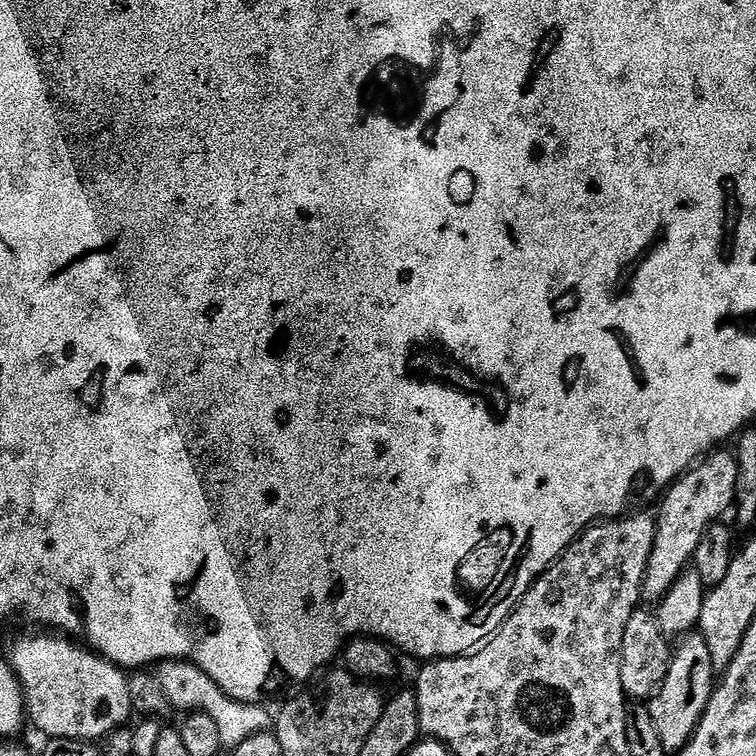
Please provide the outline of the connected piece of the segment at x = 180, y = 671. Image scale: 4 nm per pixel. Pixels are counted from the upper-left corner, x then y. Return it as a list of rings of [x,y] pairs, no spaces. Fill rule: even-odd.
[[[162,660],[155,665],[154,675],[162,694],[175,711],[177,708],[180,714],[205,712],[210,716],[218,726],[220,743],[225,749],[236,748],[246,742],[246,738],[259,732],[267,732],[273,727],[273,713],[268,713],[264,704],[243,704],[230,698],[230,694],[223,692],[214,678],[210,678],[204,670],[188,660]]]

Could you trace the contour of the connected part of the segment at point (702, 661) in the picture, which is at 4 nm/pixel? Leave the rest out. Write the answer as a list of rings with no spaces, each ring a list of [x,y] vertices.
[[[699,634],[685,635],[675,645],[664,685],[647,701],[650,718],[654,718],[654,727],[658,730],[658,738],[662,738],[662,746],[668,753],[678,754],[692,741],[702,722],[702,714],[706,714],[706,706],[710,702],[717,680],[718,669],[714,662],[710,662],[710,649],[706,646],[706,638]]]

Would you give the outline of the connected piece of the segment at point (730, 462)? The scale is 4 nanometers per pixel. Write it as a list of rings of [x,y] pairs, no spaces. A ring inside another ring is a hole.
[[[724,450],[707,453],[663,493],[664,505],[656,516],[654,550],[650,550],[650,562],[644,575],[642,596],[645,601],[659,602],[664,597],[666,590],[670,590],[670,586],[674,586],[676,579],[691,565],[702,542],[702,534],[723,517],[720,515],[727,508],[729,511],[735,505],[738,486],[736,457],[731,451],[720,451]]]

